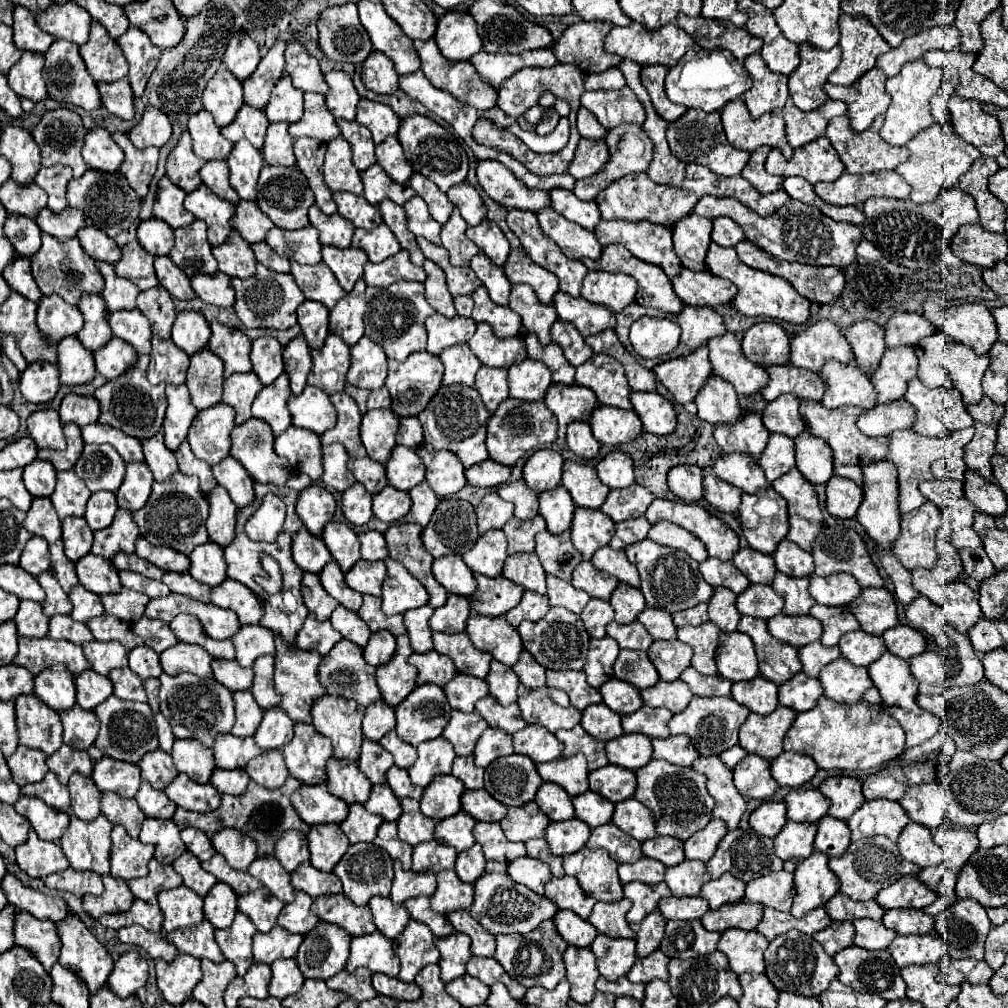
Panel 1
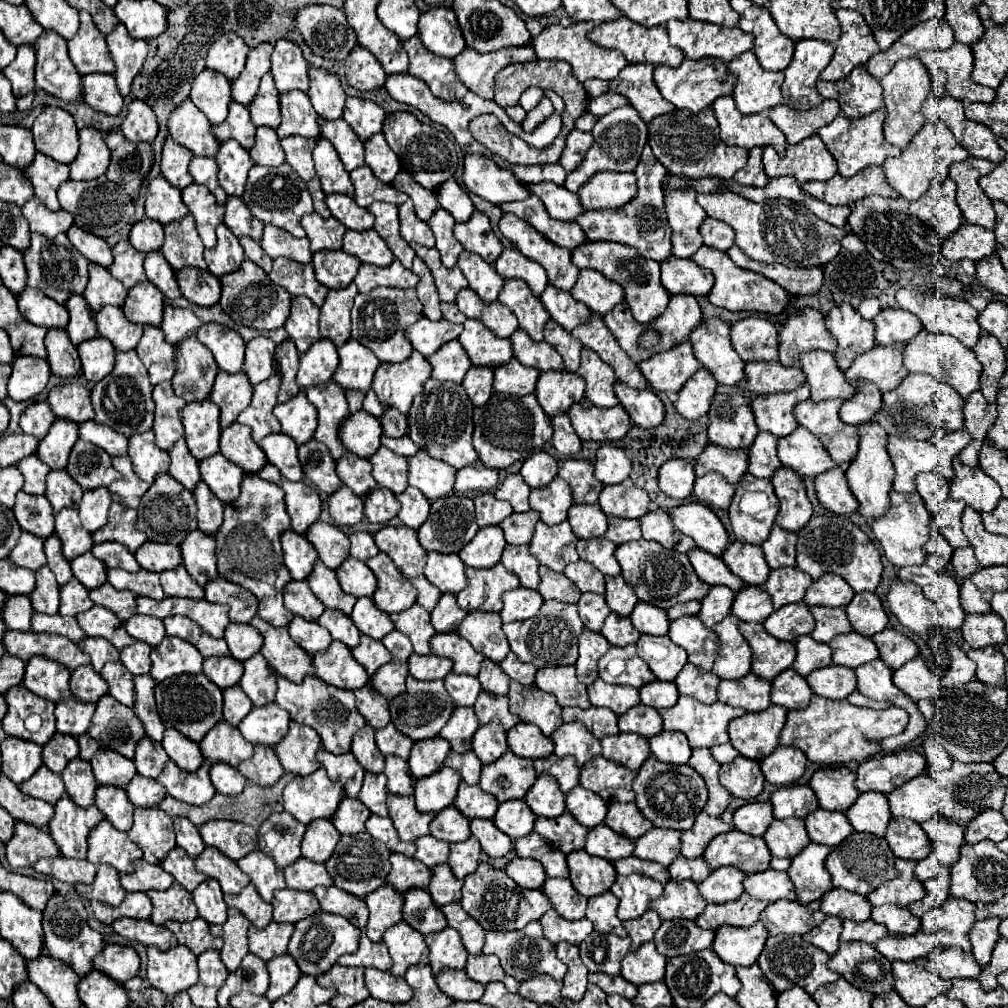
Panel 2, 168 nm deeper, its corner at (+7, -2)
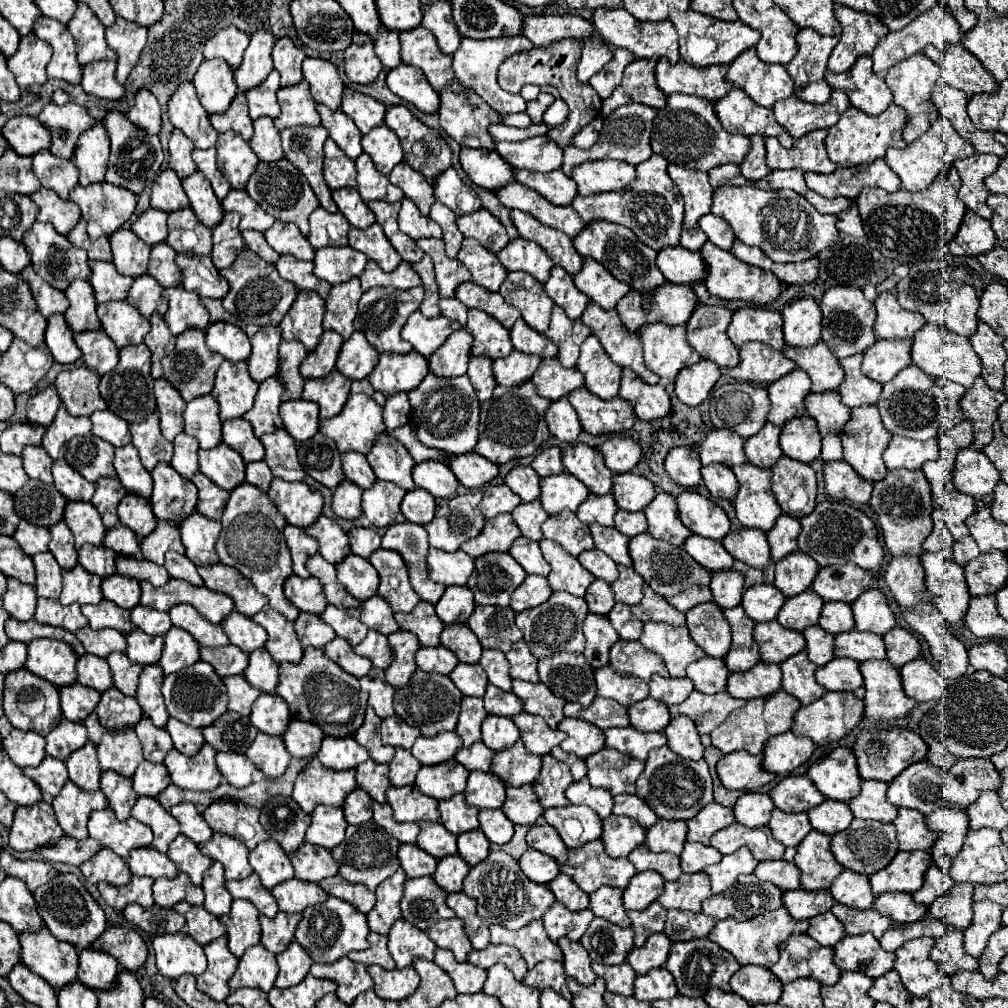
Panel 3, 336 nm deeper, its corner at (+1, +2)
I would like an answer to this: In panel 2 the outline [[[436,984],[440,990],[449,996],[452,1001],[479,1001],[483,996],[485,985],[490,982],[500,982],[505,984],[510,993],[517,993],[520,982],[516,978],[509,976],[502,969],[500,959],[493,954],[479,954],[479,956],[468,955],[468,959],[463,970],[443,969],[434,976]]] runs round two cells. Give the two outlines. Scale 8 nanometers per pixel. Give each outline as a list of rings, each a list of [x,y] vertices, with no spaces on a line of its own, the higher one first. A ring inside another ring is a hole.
[[[493,954],[468,955],[464,970],[471,980],[476,980],[481,984],[488,985],[490,982],[505,984],[510,993],[517,993],[521,984],[516,978],[504,972],[500,959]]]
[[[443,969],[434,976],[440,990],[452,1001],[479,1001],[485,985],[471,980],[465,970]]]

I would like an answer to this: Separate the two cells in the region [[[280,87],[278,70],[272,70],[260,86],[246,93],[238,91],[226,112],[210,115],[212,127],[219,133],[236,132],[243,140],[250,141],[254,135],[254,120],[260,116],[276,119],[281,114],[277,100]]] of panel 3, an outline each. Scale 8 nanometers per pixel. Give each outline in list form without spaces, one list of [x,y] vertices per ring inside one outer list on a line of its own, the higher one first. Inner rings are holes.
[[[275,69],[269,72],[269,76],[260,86],[255,86],[253,90],[245,93],[252,121],[257,120],[260,116],[276,119],[281,114],[277,100],[277,92],[280,87],[280,75],[278,70]]]
[[[238,91],[226,112],[210,115],[210,123],[219,133],[233,131],[242,136],[243,140],[250,141],[254,135],[254,126],[245,93]]]

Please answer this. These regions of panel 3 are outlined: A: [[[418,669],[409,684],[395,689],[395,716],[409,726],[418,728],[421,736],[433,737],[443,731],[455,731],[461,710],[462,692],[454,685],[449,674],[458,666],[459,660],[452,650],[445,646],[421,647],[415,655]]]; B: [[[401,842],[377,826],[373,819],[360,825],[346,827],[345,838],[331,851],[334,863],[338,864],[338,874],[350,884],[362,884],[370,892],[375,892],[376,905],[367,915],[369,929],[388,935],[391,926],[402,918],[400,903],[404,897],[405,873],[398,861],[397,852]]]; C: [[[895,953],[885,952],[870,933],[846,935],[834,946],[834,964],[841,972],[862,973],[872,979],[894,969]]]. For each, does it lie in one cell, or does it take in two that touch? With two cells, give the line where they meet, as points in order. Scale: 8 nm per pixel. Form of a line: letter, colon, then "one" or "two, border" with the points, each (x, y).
A: two, border (418, 669), (433, 672), (448, 675)
B: two, border (400, 867), (386, 877), (375, 888), (375, 891)
C: one

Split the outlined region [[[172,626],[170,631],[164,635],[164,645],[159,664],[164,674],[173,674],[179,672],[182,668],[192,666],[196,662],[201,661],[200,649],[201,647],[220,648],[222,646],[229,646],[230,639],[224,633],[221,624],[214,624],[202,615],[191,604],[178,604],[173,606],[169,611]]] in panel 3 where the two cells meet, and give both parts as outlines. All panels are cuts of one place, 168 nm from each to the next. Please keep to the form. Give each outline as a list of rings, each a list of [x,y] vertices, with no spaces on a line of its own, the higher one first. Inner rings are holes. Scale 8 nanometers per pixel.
[[[191,604],[173,606],[169,616],[172,625],[191,634],[200,647],[220,648],[231,644],[221,624],[206,620]]]
[[[172,625],[170,631],[164,635],[164,645],[159,664],[164,674],[179,672],[182,668],[192,666],[200,659],[200,645],[195,638]]]

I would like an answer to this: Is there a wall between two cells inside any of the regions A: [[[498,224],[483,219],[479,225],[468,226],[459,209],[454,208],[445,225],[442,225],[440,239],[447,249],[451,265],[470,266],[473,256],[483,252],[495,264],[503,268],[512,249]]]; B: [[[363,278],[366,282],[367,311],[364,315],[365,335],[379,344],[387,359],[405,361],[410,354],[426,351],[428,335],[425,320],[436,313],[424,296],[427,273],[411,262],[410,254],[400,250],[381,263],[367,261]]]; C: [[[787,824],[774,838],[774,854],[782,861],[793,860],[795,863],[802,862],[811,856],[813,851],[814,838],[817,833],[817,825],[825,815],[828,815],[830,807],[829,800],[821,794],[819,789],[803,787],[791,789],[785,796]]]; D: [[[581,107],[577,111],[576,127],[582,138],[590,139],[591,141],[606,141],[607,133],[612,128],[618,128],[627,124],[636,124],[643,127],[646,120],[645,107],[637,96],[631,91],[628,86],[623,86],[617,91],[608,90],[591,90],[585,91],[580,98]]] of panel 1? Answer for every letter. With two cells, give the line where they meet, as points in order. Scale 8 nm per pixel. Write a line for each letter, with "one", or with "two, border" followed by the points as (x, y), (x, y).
A: two, border (468, 226), (465, 234), (480, 251)
B: two, border (423, 283), (418, 280), (399, 280), (384, 287), (366, 287)
C: two, border (788, 821), (802, 822), (815, 823)
D: two, border (582, 106), (586, 107), (607, 131)

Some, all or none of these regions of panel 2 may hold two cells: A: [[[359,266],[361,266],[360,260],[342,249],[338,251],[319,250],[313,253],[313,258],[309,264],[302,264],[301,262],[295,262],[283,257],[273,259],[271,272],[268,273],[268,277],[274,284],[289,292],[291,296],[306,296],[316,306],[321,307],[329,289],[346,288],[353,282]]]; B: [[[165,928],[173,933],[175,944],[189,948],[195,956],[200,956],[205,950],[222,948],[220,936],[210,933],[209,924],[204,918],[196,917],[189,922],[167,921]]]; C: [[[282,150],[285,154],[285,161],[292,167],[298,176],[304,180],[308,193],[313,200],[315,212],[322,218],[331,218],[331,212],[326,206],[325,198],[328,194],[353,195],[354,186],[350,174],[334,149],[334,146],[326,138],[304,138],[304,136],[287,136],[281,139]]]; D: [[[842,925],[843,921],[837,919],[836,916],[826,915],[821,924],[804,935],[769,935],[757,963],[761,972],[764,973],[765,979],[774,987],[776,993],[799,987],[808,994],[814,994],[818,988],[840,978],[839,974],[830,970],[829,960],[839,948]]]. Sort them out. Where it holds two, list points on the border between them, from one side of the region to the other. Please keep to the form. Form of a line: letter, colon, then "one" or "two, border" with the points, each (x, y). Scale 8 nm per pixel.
A: two, border (311, 263), (315, 277), (329, 288)
B: one
C: two, border (317, 139), (312, 150), (312, 161), (321, 189), (326, 195)
D: two, border (802, 935), (801, 937), (804, 940), (831, 954)

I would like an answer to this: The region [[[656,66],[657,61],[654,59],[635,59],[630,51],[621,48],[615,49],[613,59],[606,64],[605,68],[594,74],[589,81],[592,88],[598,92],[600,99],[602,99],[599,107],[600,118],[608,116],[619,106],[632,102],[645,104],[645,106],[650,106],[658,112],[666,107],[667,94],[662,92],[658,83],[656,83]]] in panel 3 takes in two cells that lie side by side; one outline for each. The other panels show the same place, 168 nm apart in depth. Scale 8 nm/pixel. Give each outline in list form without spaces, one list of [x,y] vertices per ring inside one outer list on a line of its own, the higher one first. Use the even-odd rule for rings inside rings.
[[[618,48],[615,49],[613,59],[606,64],[605,68],[594,74],[589,81],[592,88],[598,92],[600,99],[605,101],[611,96],[614,88],[617,88],[622,81],[624,69],[633,62],[635,56],[631,55],[630,51]]]
[[[634,59],[630,62],[624,69],[620,85],[614,88],[607,100],[601,102],[600,118],[608,116],[619,106],[632,102],[645,104],[658,112],[666,107],[667,94],[656,83],[656,66],[657,61],[654,59]]]

